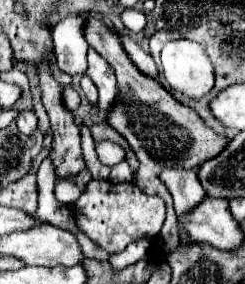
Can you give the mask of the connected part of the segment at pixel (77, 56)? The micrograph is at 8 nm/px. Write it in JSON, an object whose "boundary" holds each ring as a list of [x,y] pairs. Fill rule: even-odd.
{"boundary":[[[67,16],[53,28],[53,48],[61,72],[73,76],[87,70],[89,46],[83,38],[83,16]]]}

